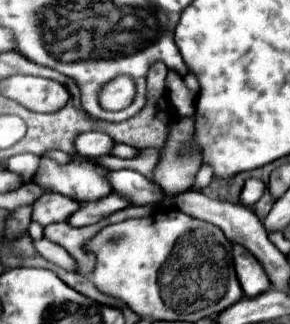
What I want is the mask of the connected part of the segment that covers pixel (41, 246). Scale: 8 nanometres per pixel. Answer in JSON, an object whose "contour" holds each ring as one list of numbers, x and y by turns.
{"contour":[[42,238,38,242,34,242,34,248,50,262,54,262,56,266,62,266,64,270,76,270,76,262,72,262,72,256,62,248,62,246,56,246,54,242]]}

